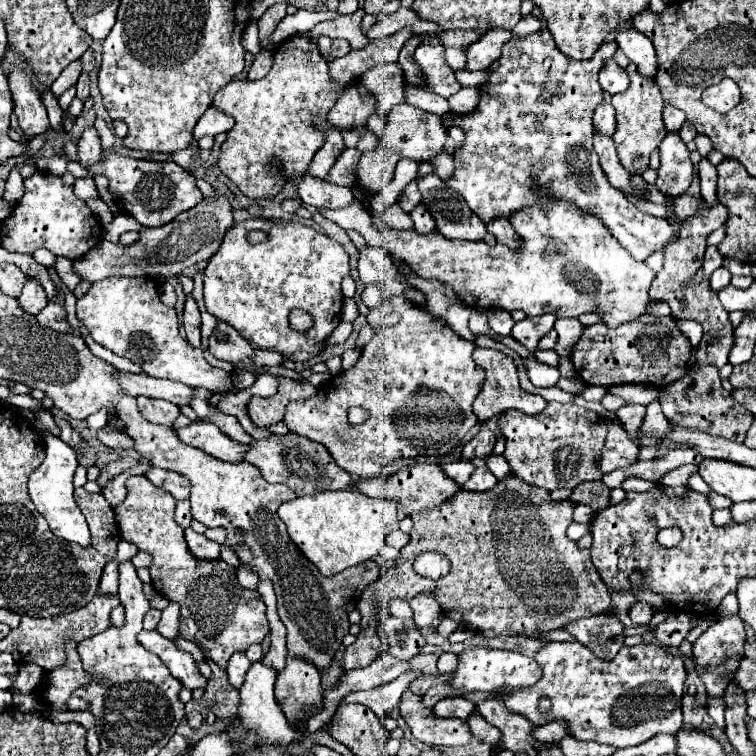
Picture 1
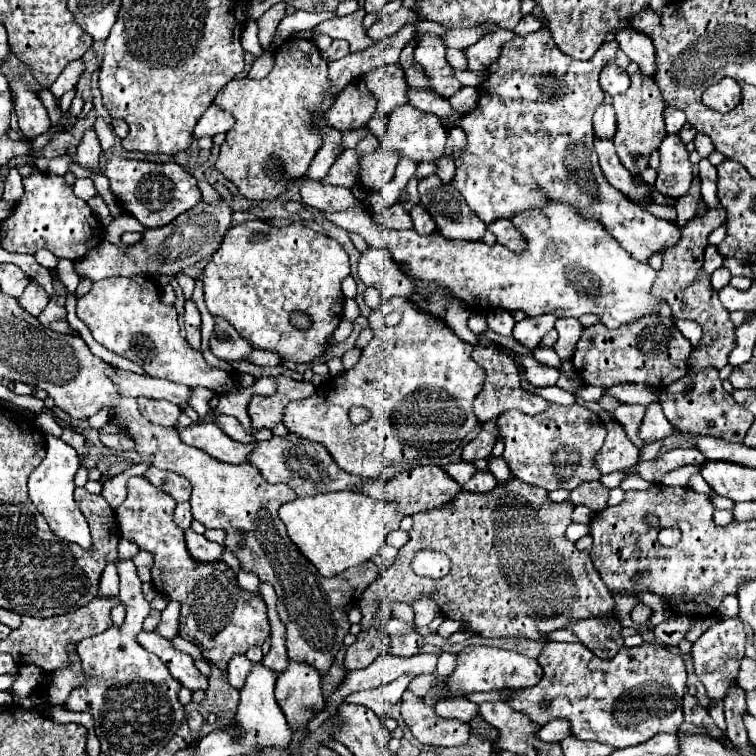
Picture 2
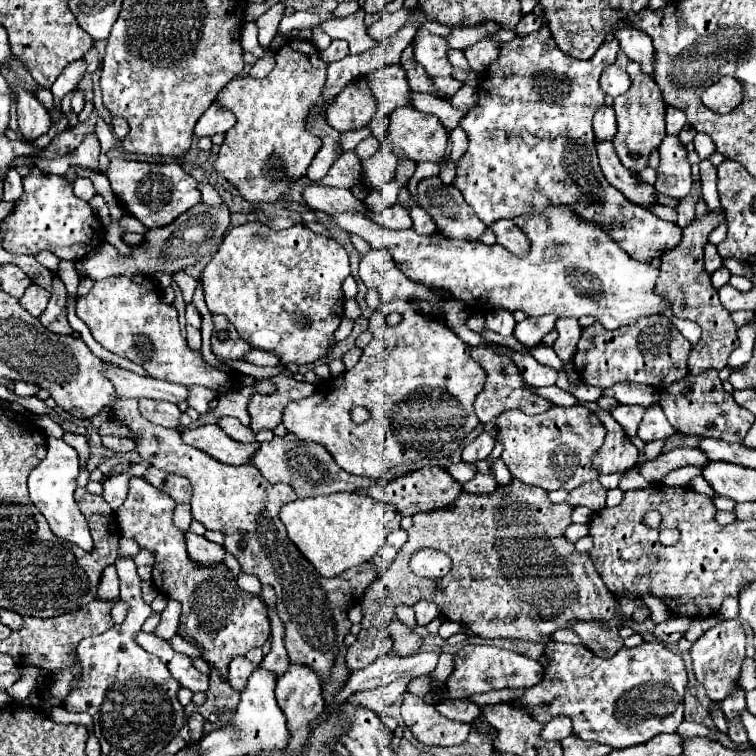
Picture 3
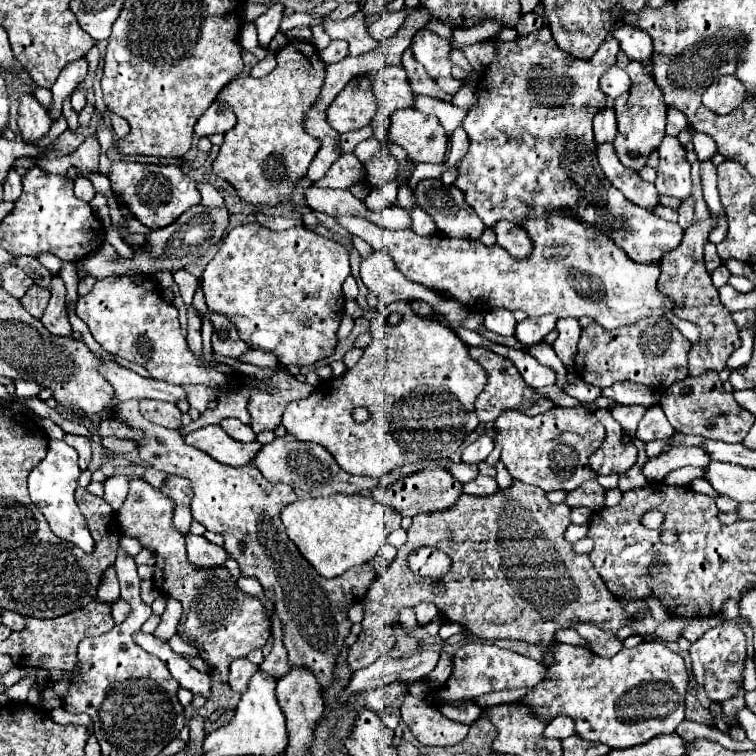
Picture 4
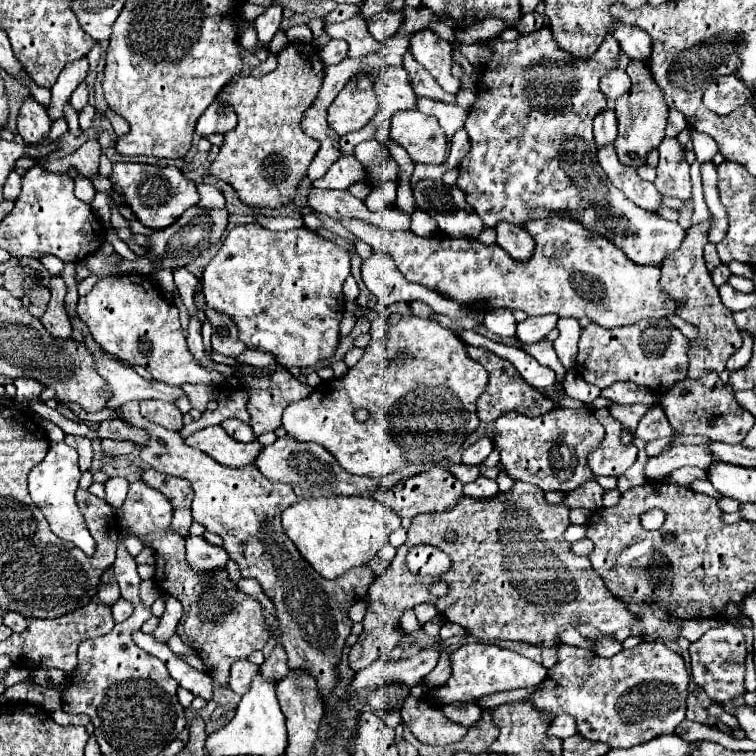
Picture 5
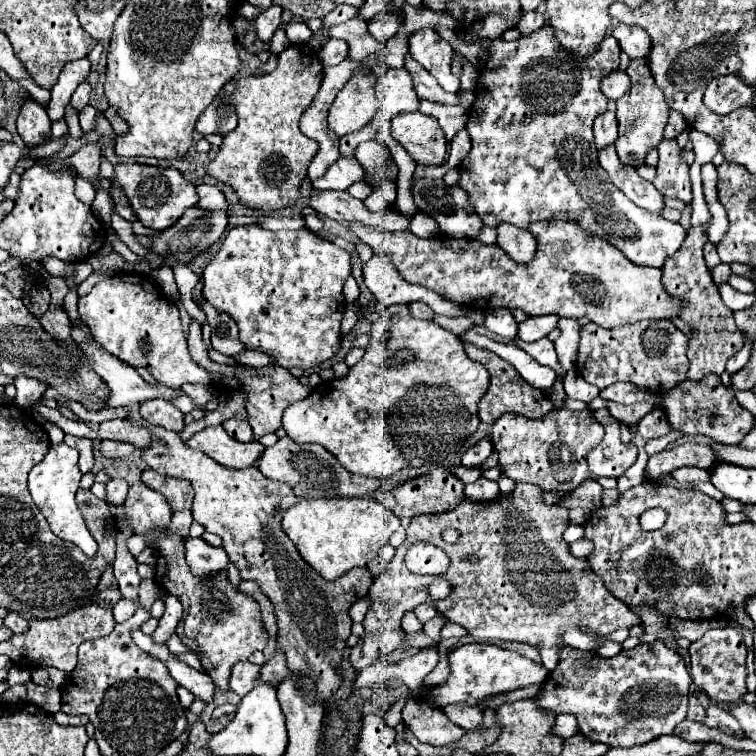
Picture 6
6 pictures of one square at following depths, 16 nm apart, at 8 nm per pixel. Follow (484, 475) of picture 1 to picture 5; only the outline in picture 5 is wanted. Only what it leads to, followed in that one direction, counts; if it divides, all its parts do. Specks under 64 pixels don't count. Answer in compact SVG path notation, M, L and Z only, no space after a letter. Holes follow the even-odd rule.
M480 474L474 482L464 484L464 494L466 494L466 496L488 498L488 496L494 496L496 492L498 492L498 484L496 484L496 480L486 478L486 476L482 476L482 474Z

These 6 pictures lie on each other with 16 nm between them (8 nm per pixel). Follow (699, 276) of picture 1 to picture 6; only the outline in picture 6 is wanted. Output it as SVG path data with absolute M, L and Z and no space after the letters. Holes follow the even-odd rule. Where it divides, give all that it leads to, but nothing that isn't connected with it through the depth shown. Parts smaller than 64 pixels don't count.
M708 242L708 244L704 246L704 260L706 260L706 264L708 264L708 270L712 270L714 266L720 264L720 258L718 258L718 252L716 252L716 246L714 246L712 242Z

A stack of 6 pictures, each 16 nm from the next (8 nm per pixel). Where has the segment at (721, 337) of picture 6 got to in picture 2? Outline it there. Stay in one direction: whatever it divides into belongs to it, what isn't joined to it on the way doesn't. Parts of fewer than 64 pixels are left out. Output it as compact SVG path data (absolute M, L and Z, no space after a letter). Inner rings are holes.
M706 204L702 214L694 214L694 218L690 218L682 228L680 228L680 240L672 246L664 250L664 268L660 270L658 278L652 284L652 296L660 296L664 302L670 304L672 308L672 316L676 318L686 318L686 320L694 320L702 326L702 340L700 344L694 348L692 358L690 358L690 368L694 372L706 368L706 366L714 366L714 368L722 368L728 364L728 354L730 350L736 346L736 336L734 336L734 324L730 322L728 310L720 304L718 300L718 292L712 290L710 282L694 282L698 270L702 268L704 262L704 250L706 250L706 238L712 230L720 228L726 220L726 212L724 206L716 206L710 208Z

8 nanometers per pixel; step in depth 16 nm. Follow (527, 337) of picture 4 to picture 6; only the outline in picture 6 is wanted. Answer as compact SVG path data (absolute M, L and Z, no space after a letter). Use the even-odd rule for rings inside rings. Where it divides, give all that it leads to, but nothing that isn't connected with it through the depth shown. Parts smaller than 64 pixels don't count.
M538 316L538 318L526 318L518 324L518 338L522 342L538 342L540 338L548 336L556 328L558 316Z

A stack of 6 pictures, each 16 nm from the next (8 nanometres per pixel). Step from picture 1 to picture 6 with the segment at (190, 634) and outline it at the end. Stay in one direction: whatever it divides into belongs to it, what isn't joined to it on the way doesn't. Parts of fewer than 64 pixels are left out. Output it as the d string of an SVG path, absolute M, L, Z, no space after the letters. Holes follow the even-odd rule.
M142 482L132 484L124 504L124 514L132 532L138 536L148 534L152 540L152 548L158 552L156 574L154 574L158 588L168 590L184 606L184 616L176 628L176 634L192 652L200 654L204 672L210 674L212 680L222 690L228 690L232 664L246 660L252 652L262 650L268 642L268 632L264 628L260 604L252 596L246 596L240 590L236 590L228 580L228 572L216 572L214 576L204 576L204 578L192 574L184 558L182 536L172 534L168 530L172 518L172 506L168 504L168 500L164 500L164 496L160 496L160 492L148 488Z

